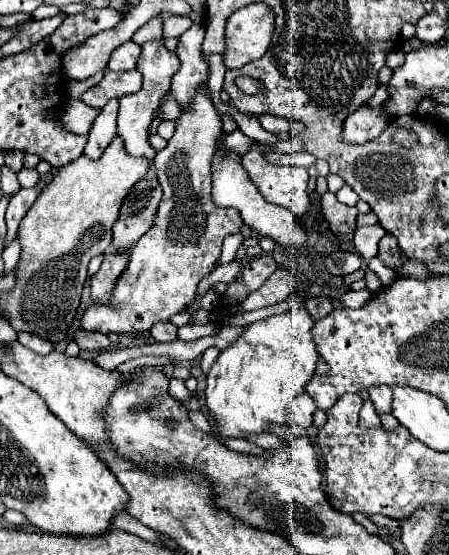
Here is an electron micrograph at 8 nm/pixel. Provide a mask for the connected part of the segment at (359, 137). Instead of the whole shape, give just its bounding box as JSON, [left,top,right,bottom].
[343,104,391,144]

